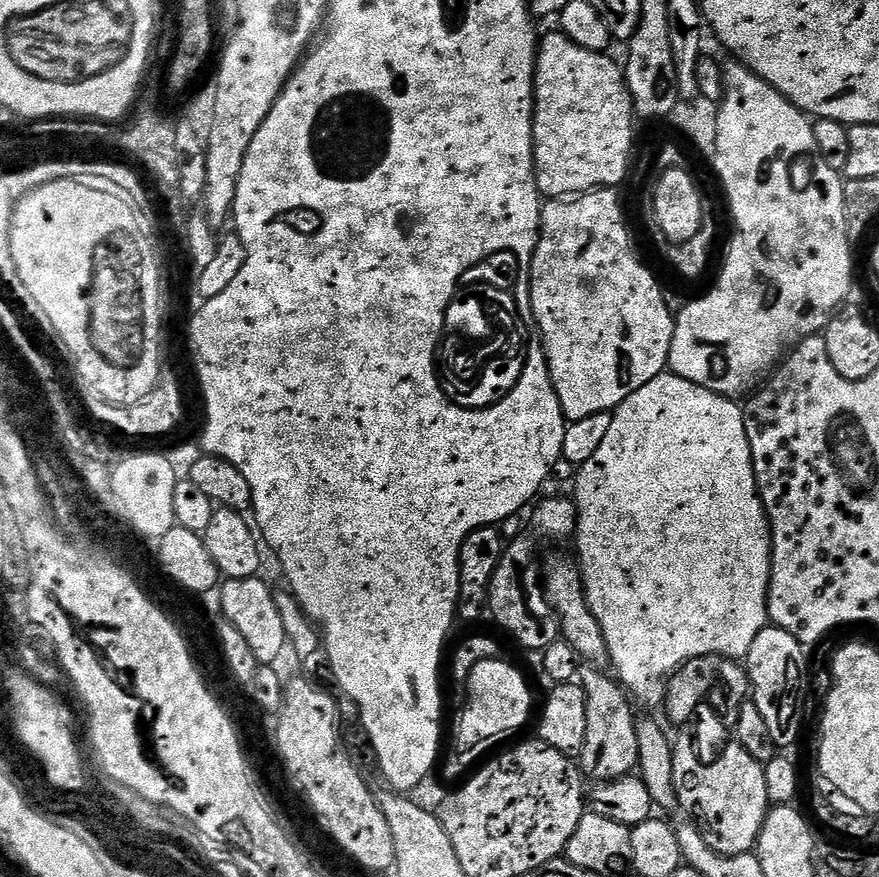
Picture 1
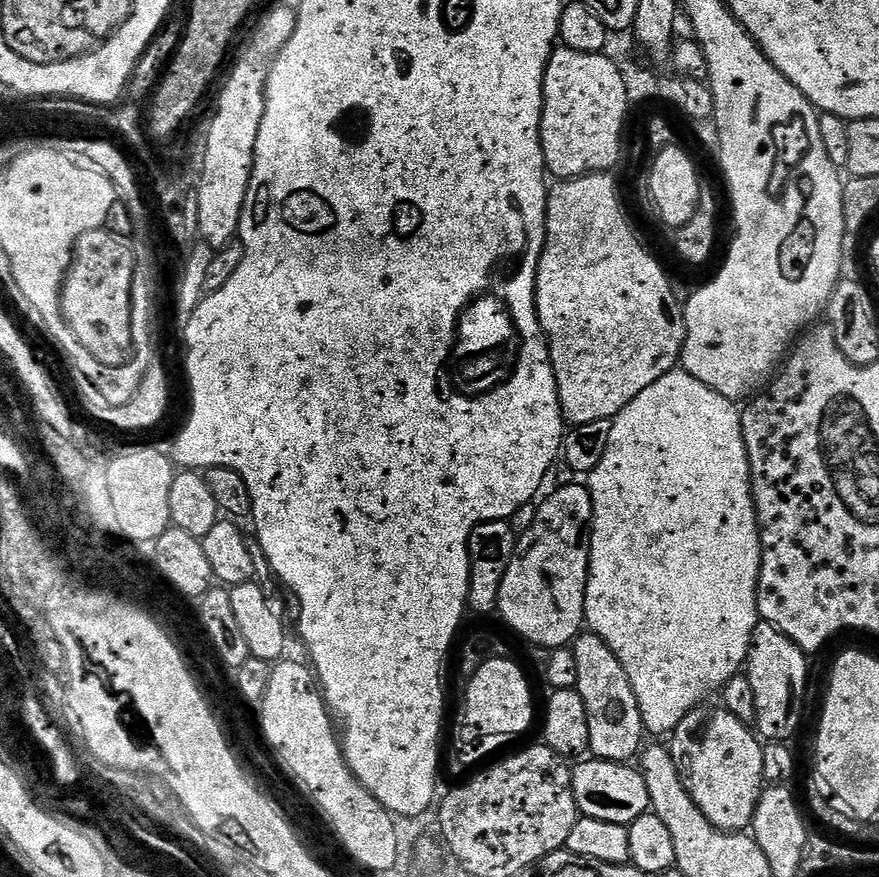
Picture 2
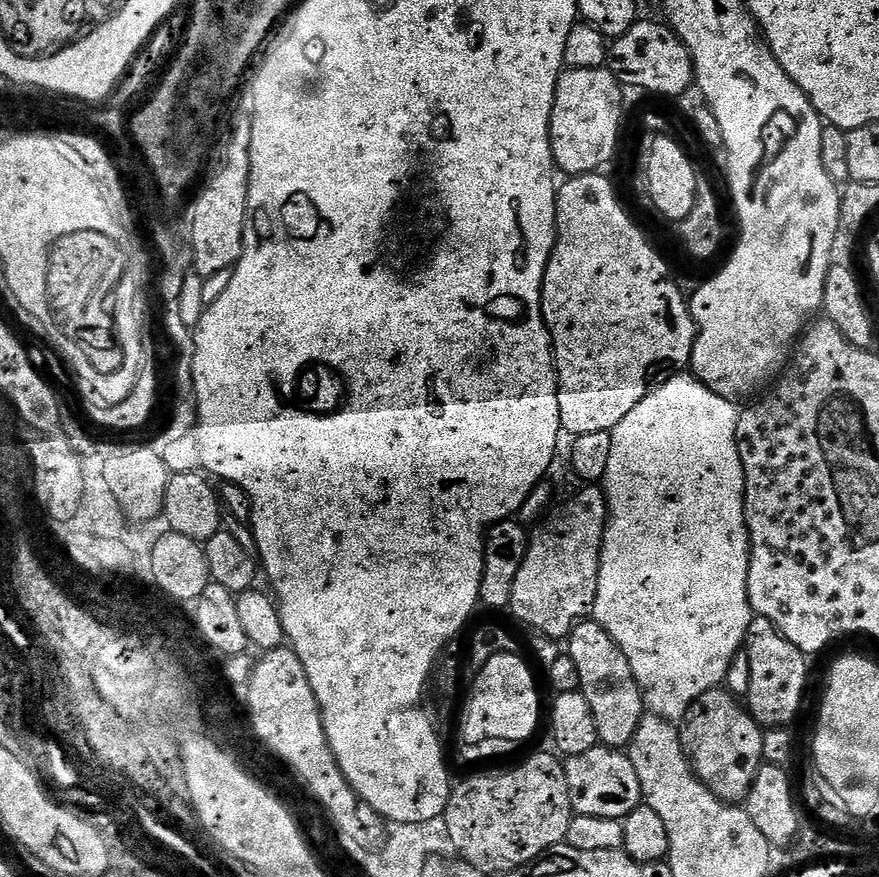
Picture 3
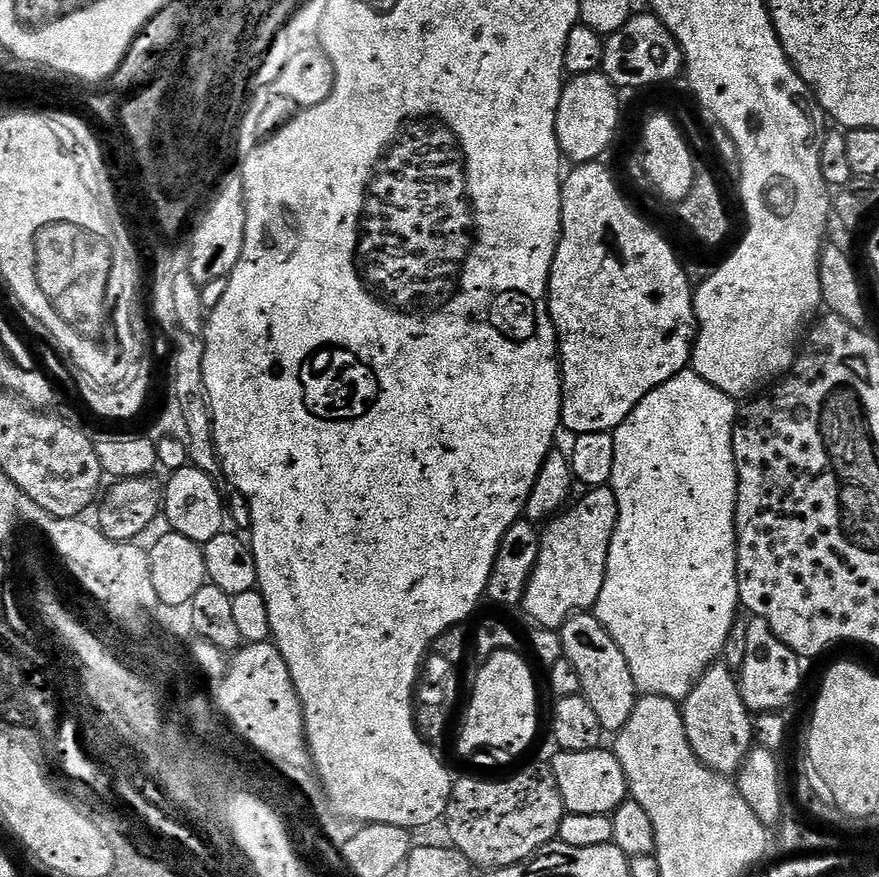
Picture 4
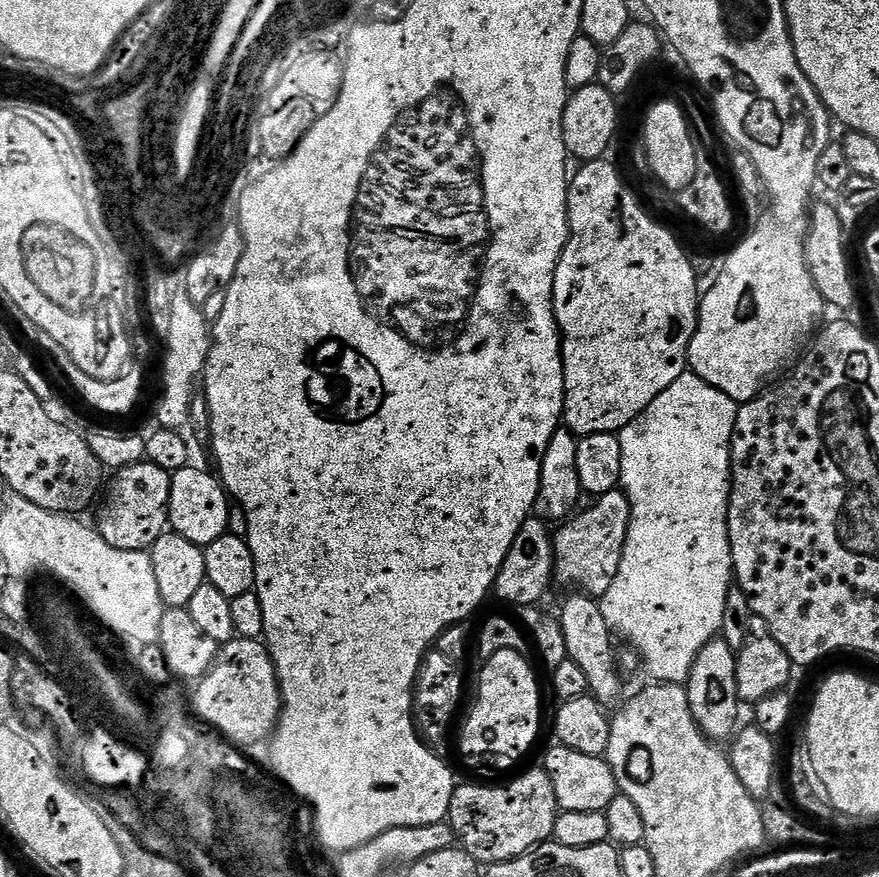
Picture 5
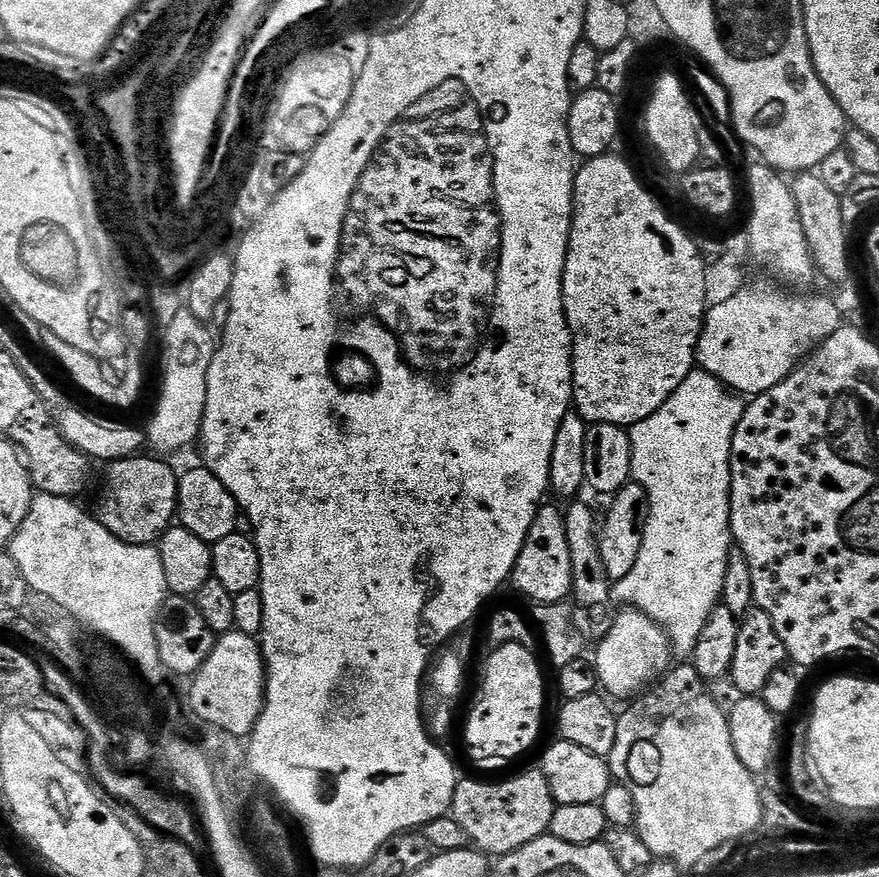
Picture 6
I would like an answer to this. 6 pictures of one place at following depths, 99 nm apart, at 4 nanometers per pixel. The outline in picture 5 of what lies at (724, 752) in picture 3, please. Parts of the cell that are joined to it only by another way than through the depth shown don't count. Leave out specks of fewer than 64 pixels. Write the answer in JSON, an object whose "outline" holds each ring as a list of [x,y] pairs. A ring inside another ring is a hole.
{"outline":[[[714,639],[706,646],[702,646],[686,681],[690,710],[705,736],[716,742],[724,742],[720,741],[724,739],[727,741],[738,728],[736,719],[740,716],[742,701],[738,694],[736,658],[737,653],[732,652],[724,639]]]}

